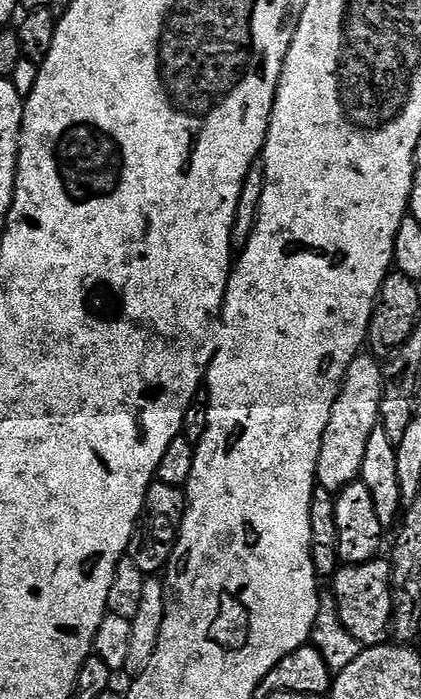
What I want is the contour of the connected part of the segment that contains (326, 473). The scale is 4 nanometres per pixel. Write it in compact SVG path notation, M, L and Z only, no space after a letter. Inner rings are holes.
M357 354L350 362L340 394L336 397L326 434L322 438L322 454L318 454L316 479L319 487L337 493L353 483L360 475L362 457L366 454L366 442L380 423L380 404L384 400L384 373L375 355Z

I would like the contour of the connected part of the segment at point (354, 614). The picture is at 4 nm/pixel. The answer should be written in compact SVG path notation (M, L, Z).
M387 559L368 560L365 564L344 564L331 577L331 595L336 597L342 626L362 646L385 643L392 626L392 566Z

